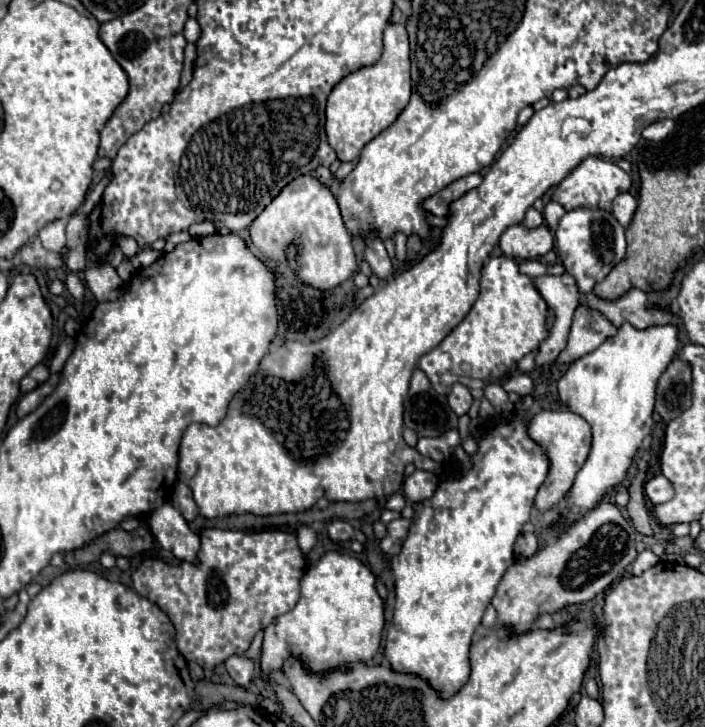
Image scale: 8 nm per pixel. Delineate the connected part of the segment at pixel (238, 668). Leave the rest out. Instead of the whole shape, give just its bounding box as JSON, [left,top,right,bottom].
[224,656,254,686]

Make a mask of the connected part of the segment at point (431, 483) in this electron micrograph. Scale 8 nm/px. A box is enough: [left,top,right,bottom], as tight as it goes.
[404,470,438,502]

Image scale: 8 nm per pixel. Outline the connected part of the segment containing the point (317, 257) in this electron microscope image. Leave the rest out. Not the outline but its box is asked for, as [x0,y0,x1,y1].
[250,176,358,288]

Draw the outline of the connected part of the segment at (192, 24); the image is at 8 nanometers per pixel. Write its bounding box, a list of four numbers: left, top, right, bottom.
[184,20,200,42]

